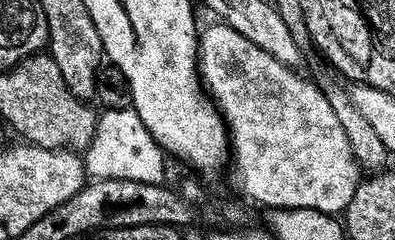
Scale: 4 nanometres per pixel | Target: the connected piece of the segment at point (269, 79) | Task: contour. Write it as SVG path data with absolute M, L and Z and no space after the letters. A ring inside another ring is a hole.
M216 21L213 27L203 28L202 34L198 39L198 71L202 76L203 86L206 88L207 94L213 100L218 101L219 110L225 117L225 122L230 130L230 143L234 148L234 167L236 163L236 171L240 174L240 187L252 199L257 199L260 203L265 203L265 208L279 209L282 207L305 207L306 209L318 209L327 215L339 216L347 209L350 201L354 197L354 193L360 187L362 182L362 170L357 162L354 153L351 151L350 141L347 139L346 133L339 124L338 117L335 116L332 108L332 100L328 95L324 96L318 88L315 87L311 78L299 75L298 72L287 63L280 63L270 52L264 51L258 45L250 42L246 37L242 37L242 33L238 33L234 28L229 27L223 21Z

